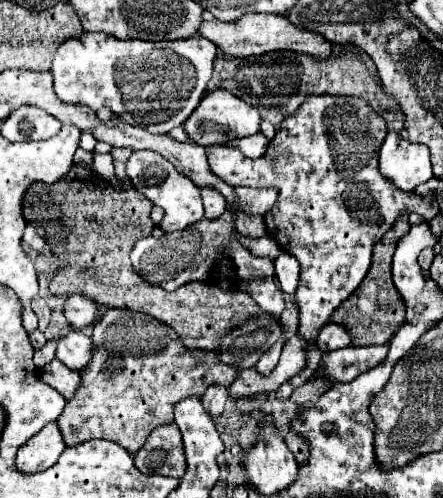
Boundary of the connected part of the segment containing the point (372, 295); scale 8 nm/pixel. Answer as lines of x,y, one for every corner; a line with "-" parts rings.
402,214
396,220
396,226
392,226
382,240
374,246
372,252
372,264
370,270
364,278
364,282
356,288
356,294
352,294
338,310
334,310
334,314
330,316
330,322
346,326
350,338
352,338
352,346
374,346
374,344
388,344
388,338
392,338
392,330
396,330
396,326
400,326
400,322
404,322
404,302
398,294
398,290
394,288
392,282
392,274
390,274
390,264
392,264
392,254
396,250
396,242
410,230
410,222
408,222
408,214

